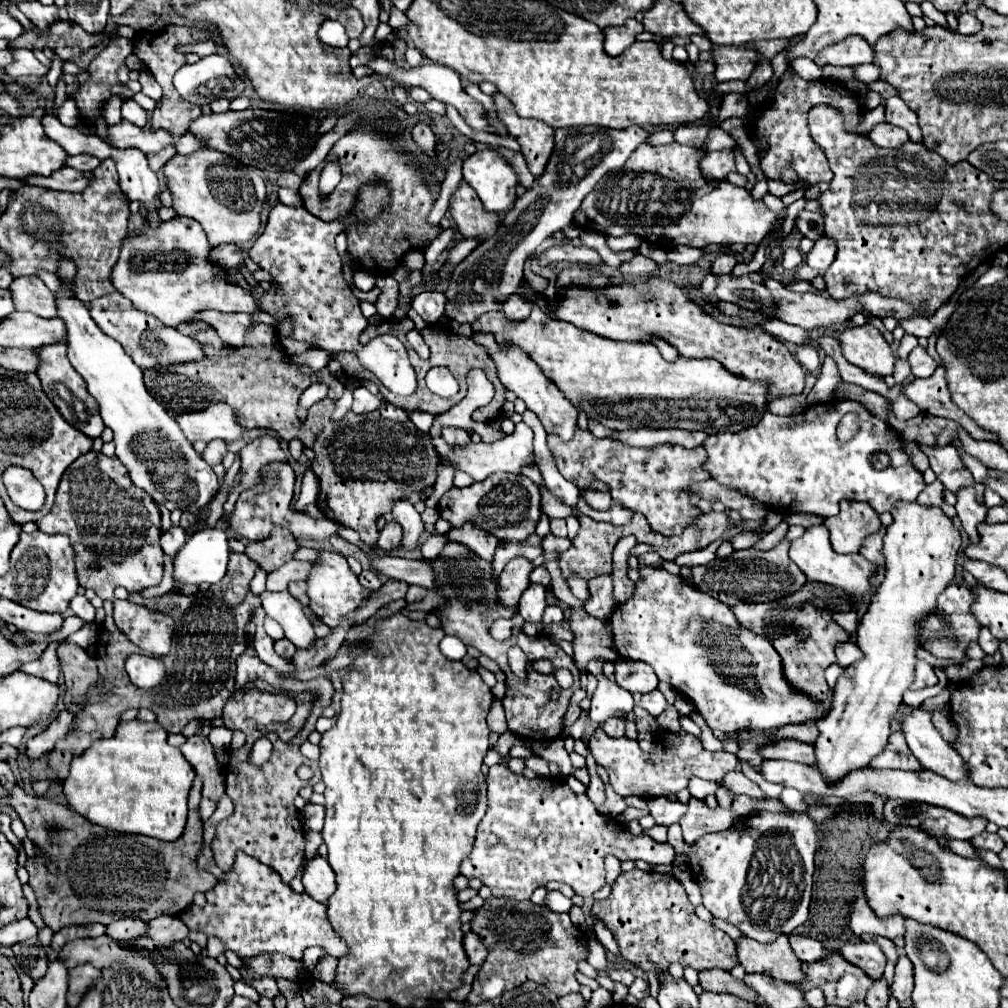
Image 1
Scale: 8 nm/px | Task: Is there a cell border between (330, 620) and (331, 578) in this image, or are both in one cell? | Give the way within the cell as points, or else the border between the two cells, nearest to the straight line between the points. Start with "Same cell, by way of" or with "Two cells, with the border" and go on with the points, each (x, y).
Same cell, by way of (334, 602)

